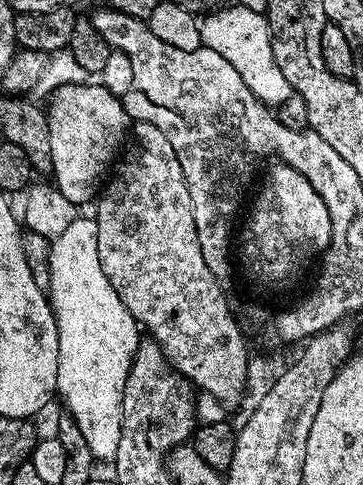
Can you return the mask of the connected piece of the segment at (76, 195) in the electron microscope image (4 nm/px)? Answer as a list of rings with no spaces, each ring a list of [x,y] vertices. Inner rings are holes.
[[[88,85],[59,87],[55,91],[52,110],[50,106],[47,111],[53,181],[62,196],[77,206],[89,201],[90,204],[97,197],[105,176],[130,134],[127,105],[106,87]]]

